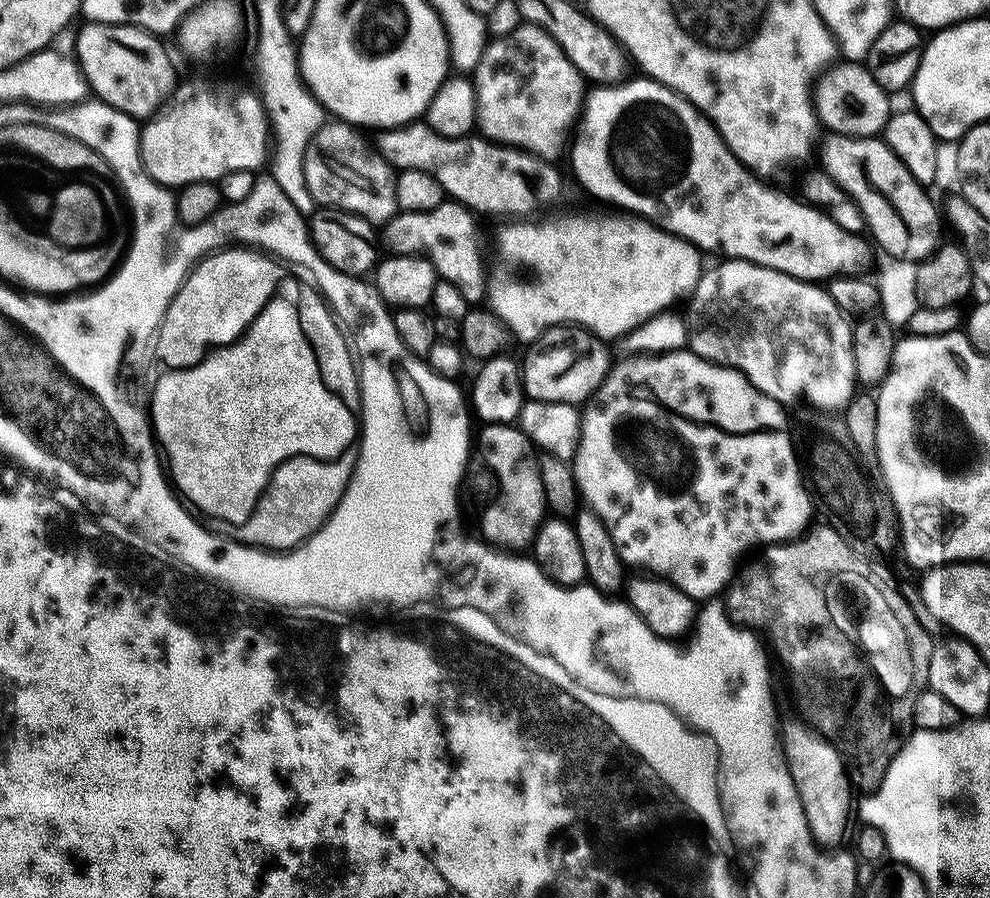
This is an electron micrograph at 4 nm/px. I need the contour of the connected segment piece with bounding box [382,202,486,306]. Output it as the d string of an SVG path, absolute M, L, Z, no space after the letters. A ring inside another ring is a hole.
M445 202L429 212L400 212L392 217L382 228L382 244L389 249L389 253L398 256L422 256L435 266L436 275L441 280L448 280L458 290L462 290L462 298L466 298L469 305L476 306L479 300L486 296L486 272L480 261L480 240L476 237L476 220L469 209L459 202Z

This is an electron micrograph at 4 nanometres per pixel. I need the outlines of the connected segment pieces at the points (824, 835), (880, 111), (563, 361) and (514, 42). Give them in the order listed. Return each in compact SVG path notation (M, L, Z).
M793 718L785 728L783 725L780 744L784 748L790 778L794 778L798 798L804 807L812 839L825 850L835 849L840 846L835 844L842 843L844 835L848 832L848 819L854 816L854 785L845 757L841 756L840 751L829 740L822 739L813 728L796 718Z
M860 62L837 63L829 67L814 84L816 115L819 123L823 127L825 124L827 131L832 134L879 137L890 115L888 100L889 93L885 92L882 86L878 86L878 82L874 82L867 67Z
M557 326L548 329L537 340L531 341L528 353L522 359L522 379L524 394L527 399L541 400L542 402L562 402L563 404L583 405L595 396L604 377L610 371L608 360L609 345L592 335L587 328L579 326Z
M524 22L510 34L489 39L474 83L479 135L549 162L565 155L570 133L582 116L586 81L546 29Z

